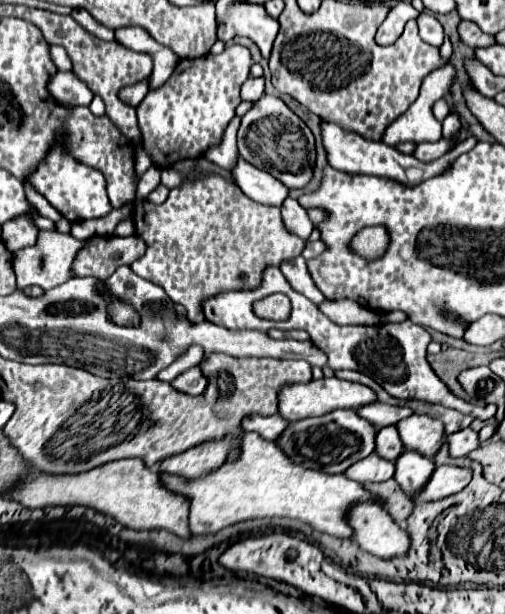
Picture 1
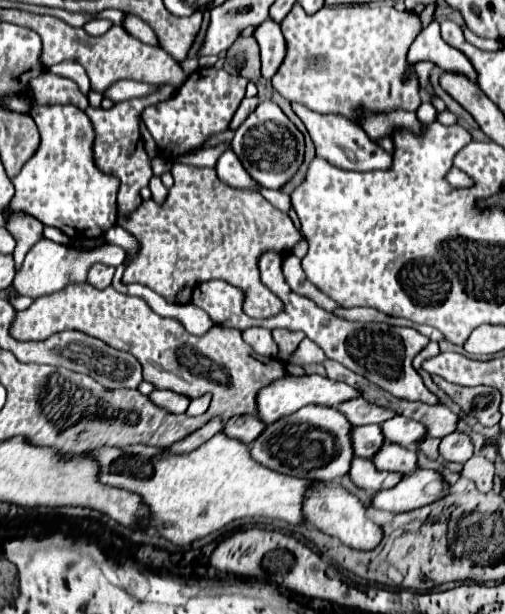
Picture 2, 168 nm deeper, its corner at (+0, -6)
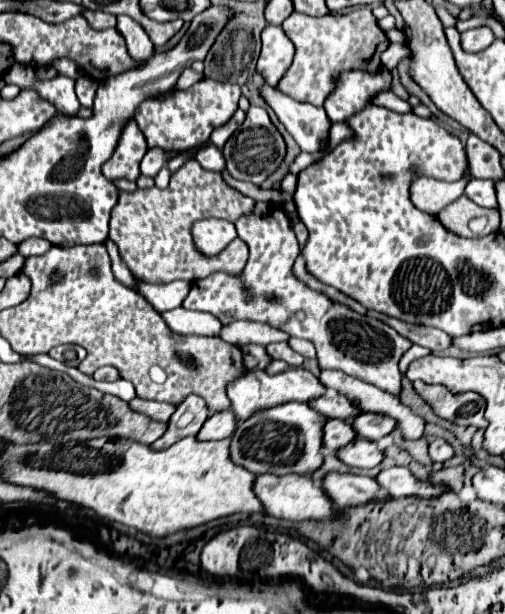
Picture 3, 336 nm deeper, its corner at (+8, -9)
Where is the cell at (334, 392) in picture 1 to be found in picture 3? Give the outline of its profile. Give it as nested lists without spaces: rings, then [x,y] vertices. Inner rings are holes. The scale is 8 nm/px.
[[[293,368],[293,370],[285,370],[277,376],[269,376],[261,370],[253,370],[247,376],[243,376],[241,380],[235,380],[233,384],[229,384],[227,392],[229,392],[229,400],[233,404],[235,416],[239,420],[247,420],[247,416],[253,416],[253,412],[261,412],[261,408],[275,408],[277,404],[287,404],[287,402],[315,400],[317,396],[325,396],[327,388],[309,370]]]

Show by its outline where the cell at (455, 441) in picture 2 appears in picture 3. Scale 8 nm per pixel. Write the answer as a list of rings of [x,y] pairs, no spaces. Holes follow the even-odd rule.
[[[435,438],[429,444],[429,456],[431,456],[433,462],[445,462],[445,460],[449,460],[449,458],[455,456],[455,450],[453,450],[453,446],[447,440]]]

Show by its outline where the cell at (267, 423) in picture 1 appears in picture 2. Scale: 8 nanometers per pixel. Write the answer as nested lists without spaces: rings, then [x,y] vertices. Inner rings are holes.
[[[241,415],[241,417],[231,417],[225,427],[223,427],[223,433],[227,437],[233,437],[233,439],[239,439],[243,441],[245,445],[249,445],[253,441],[253,437],[257,437],[257,433],[261,433],[265,425],[255,417],[255,415]]]

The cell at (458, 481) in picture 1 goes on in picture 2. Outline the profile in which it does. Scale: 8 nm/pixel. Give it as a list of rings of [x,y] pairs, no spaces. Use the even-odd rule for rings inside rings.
[[[415,469],[413,473],[405,475],[399,485],[373,493],[371,507],[403,513],[409,509],[419,509],[421,505],[429,505],[443,495],[445,495],[445,481],[437,471]]]

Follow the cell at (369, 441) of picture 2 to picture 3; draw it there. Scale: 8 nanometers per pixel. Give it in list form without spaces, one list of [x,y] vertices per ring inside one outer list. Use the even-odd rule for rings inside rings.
[[[327,420],[325,424],[325,438],[323,448],[327,452],[337,452],[337,448],[345,448],[345,444],[353,444],[357,438],[357,432],[353,432],[353,426],[343,420]]]

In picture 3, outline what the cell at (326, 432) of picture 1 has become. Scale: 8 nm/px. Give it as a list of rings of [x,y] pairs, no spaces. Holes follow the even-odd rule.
[[[301,402],[257,412],[249,420],[239,422],[231,438],[231,460],[253,474],[311,474],[323,464],[321,428],[325,426],[325,420],[325,416]]]

